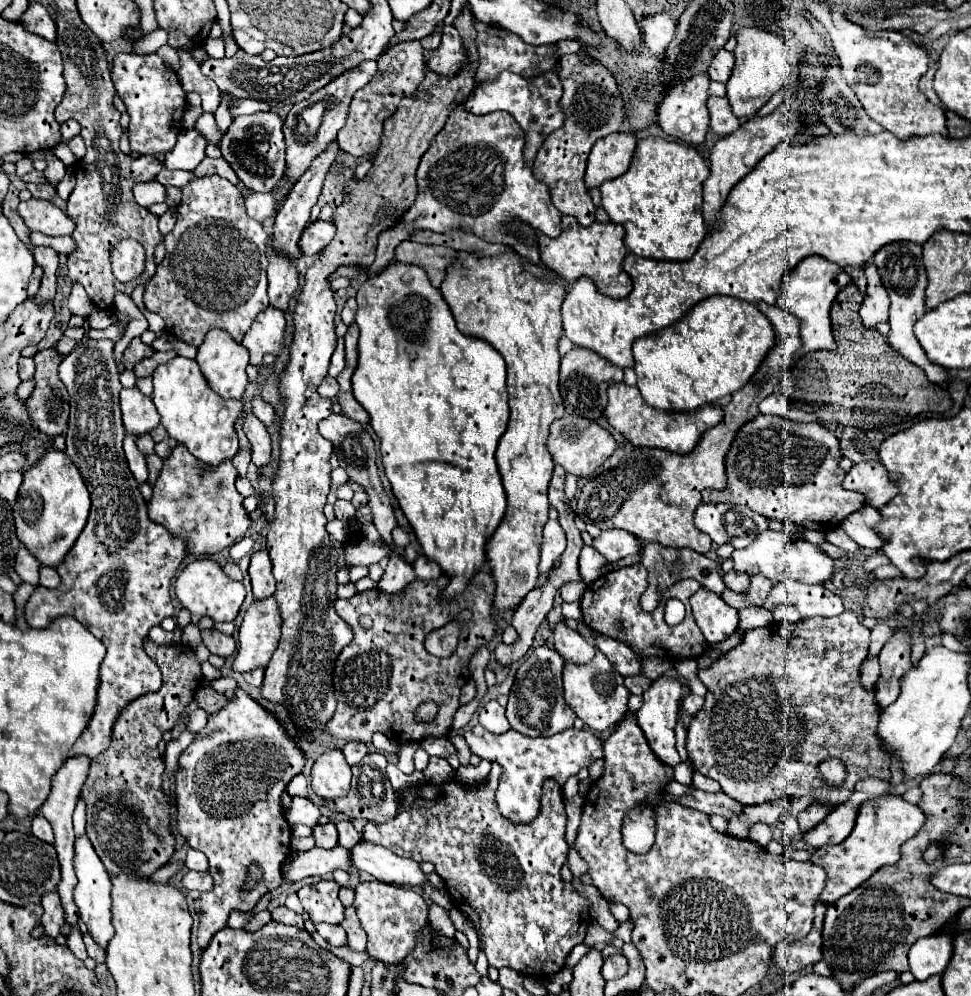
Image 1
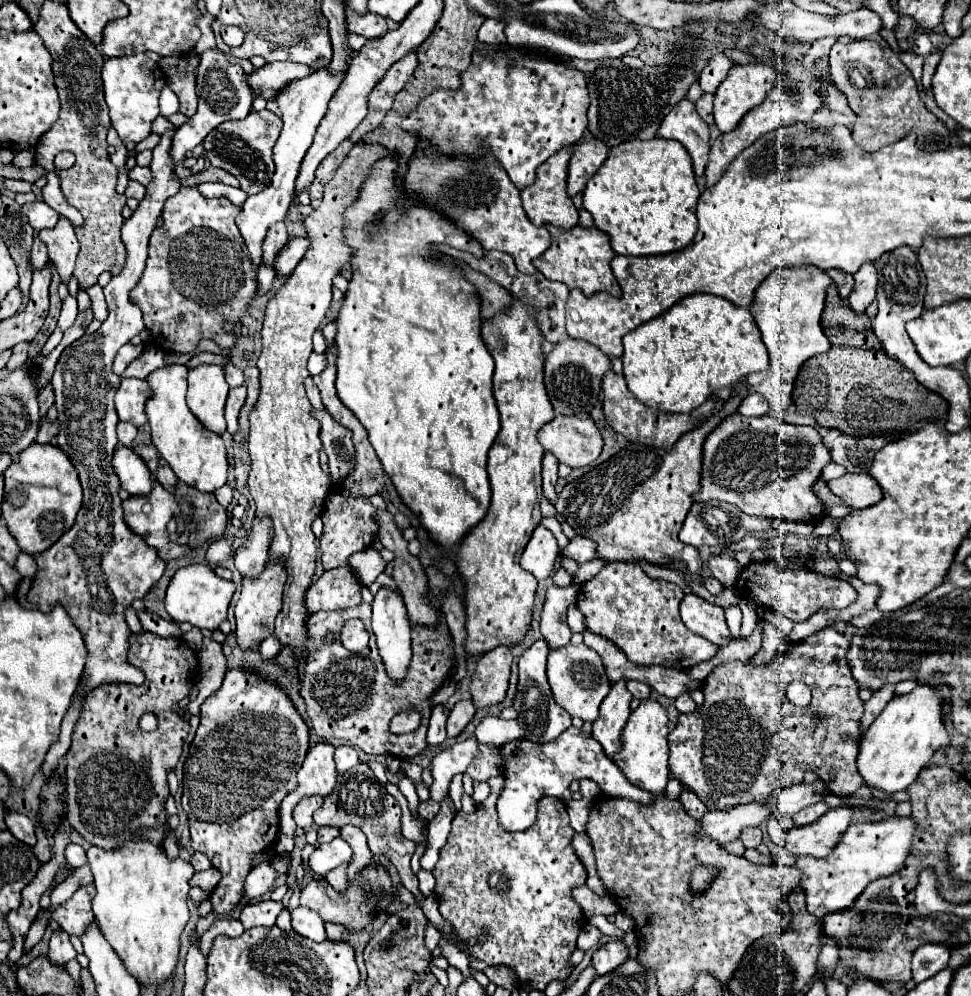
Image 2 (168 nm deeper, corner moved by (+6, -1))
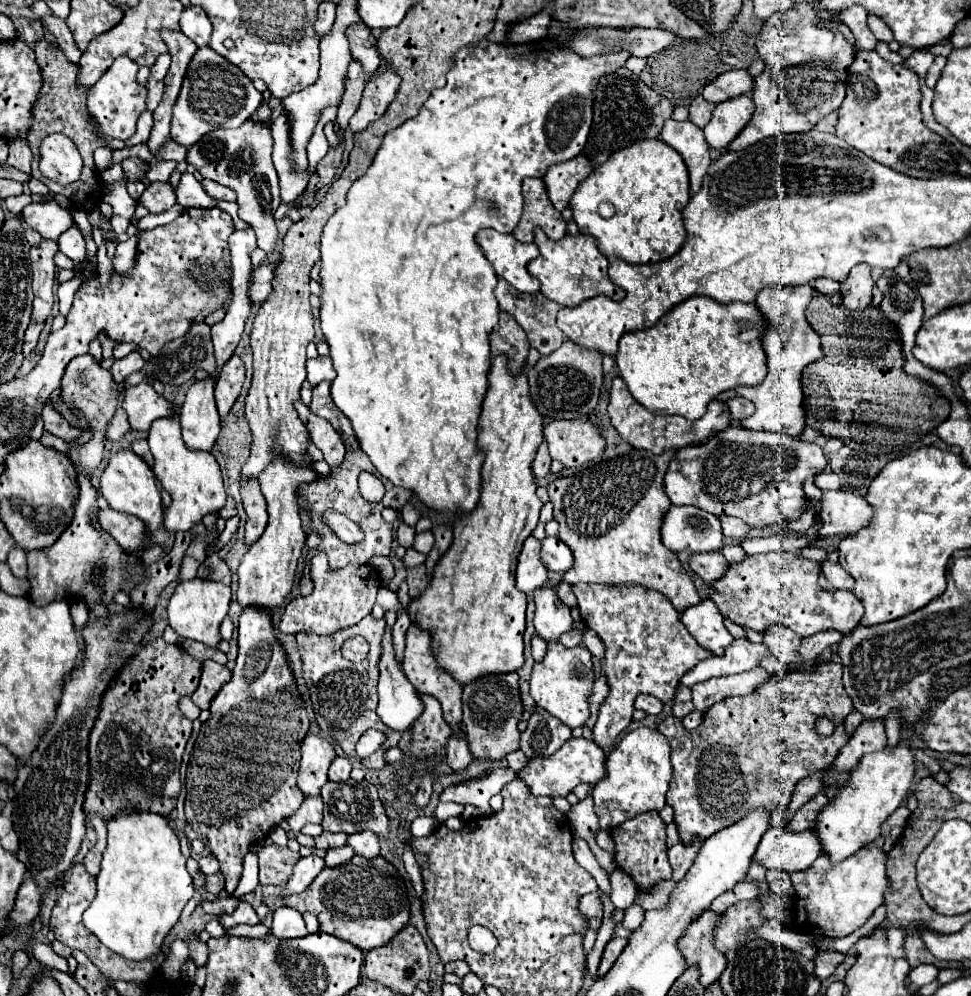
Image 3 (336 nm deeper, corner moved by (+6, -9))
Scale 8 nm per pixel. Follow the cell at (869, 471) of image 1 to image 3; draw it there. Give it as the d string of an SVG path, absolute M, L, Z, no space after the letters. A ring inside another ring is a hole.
M825 491L821 497L821 509L817 513L821 521L819 537L849 535L863 529L873 515L865 497L851 491Z

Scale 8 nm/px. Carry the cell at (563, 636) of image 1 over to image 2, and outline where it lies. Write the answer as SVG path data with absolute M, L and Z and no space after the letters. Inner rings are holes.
M577 585L549 587L547 601L541 613L541 633L551 649L565 647L571 639L571 629L567 625L567 607L575 603L579 593Z

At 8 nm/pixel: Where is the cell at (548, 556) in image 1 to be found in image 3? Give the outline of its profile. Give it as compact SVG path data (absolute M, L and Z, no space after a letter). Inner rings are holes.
M527 537L525 545L519 553L519 563L515 571L515 585L523 593L533 593L535 589L543 587L547 583L547 569L539 559L541 543L535 537Z

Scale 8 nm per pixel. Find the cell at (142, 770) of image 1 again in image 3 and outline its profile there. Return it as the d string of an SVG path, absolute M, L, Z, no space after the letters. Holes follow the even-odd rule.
M163 637L153 639L123 667L117 681L107 689L101 701L101 711L89 737L89 765L91 785L85 795L83 809L87 813L99 813L103 821L121 809L157 811L169 815L179 795L179 767L185 743L193 731L193 723L179 711L177 703L183 695L191 695L201 677L201 663L187 655L179 645L167 643Z

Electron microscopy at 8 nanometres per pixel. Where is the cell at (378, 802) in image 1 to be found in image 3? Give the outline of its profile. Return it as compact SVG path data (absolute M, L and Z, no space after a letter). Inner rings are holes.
M359 781L359 783L325 783L325 787L321 787L321 797L325 801L325 813L323 813L323 829L325 831L333 831L333 833L355 833L355 831L375 831L377 835L387 835L389 833L389 819L385 815L385 807L377 797L377 789L367 783L367 781Z

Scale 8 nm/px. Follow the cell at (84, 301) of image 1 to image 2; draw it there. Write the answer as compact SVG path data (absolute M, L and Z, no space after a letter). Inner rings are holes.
M61 215L57 227L53 229L43 229L37 235L49 249L49 261L55 265L61 283L69 283L73 277L73 269L75 269L75 259L79 253L79 243L77 237L73 233L71 223Z

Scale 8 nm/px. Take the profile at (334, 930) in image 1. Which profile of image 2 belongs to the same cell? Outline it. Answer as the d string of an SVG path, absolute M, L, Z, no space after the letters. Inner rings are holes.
M297 907L295 911L291 911L291 917L293 917L293 929L299 935L303 935L311 941L317 941L317 943L327 941L325 923L323 923L321 917L317 917L315 911L305 909L305 907Z

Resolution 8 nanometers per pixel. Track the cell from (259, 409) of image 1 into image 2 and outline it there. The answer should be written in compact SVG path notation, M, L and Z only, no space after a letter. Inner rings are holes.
M225 365L225 377L227 377L227 383L229 383L231 387L241 387L241 385L245 385L243 371L237 369L235 365Z

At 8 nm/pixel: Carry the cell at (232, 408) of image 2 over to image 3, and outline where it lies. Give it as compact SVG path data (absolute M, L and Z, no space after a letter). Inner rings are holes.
M233 355L229 363L225 363L217 383L215 383L215 399L219 407L219 415L225 417L241 393L241 385L245 381L245 369L239 355Z

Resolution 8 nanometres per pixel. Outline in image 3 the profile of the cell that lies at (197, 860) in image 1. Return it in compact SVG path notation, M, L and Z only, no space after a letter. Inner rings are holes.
M205 855L199 859L199 867L201 867L203 875L211 875L211 873L219 871L219 861L213 855Z

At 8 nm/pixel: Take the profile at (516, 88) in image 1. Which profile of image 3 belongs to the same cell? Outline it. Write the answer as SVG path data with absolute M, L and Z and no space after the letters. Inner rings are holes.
M481 39L475 45L467 45L453 57L453 67L447 73L447 85L435 89L431 97L423 103L419 113L413 119L407 119L397 129L391 129L363 177L359 177L347 191L347 201L339 207L323 227L321 233L321 329L331 347L333 367L337 371L335 381L331 383L331 397L335 405L349 417L355 437L361 449L367 453L381 477L389 479L393 485L407 487L417 497L437 509L445 511L449 517L457 511L469 513L477 505L477 495L481 489L481 465L483 453L477 451L477 421L483 405L483 397L489 387L491 355L489 355L489 335L497 331L499 305L493 295L497 285L497 275L489 261L483 257L479 245L475 243L475 233L481 227L491 227L499 233L511 233L517 225L523 209L521 181L523 177L543 177L545 171L561 161L569 161L581 153L587 143L587 135L593 119L593 89L603 75L615 73L631 53L603 53L593 57L581 57L567 43L559 39L541 39L521 45L503 45Z

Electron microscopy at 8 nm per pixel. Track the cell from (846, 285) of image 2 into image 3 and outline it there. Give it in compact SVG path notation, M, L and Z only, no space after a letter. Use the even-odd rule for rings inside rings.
M817 279L817 281L811 283L811 287L817 293L827 295L833 305L841 305L841 293L839 293L839 283L837 281L833 281L833 279Z

